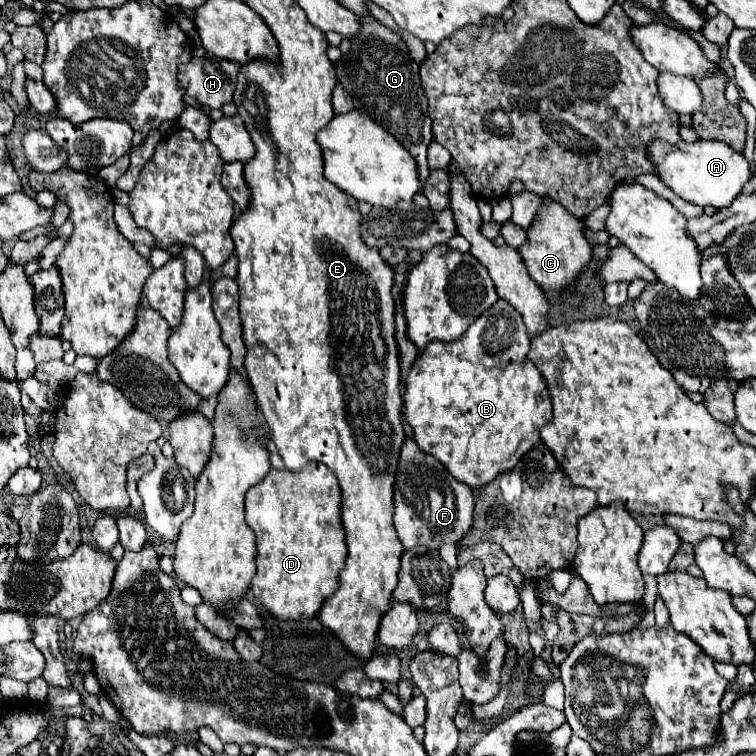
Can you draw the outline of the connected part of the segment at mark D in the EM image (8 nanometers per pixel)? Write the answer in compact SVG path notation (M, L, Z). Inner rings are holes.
M309 463L305 465L301 471L297 473L291 473L291 471L277 471L277 469L271 469L269 475L259 481L257 485L253 485L249 491L247 491L247 497L245 497L245 519L249 523L249 527L255 531L257 535L257 573L251 581L251 591L255 595L255 599L259 599L259 603L279 621L305 621L305 619L311 619L319 613L323 601L333 593L337 591L337 575L341 573L341 567L345 567L345 533L343 533L343 527L341 527L341 517L339 517L339 509L341 509L341 491L339 491L339 485L337 485L337 479L335 475L321 463Z

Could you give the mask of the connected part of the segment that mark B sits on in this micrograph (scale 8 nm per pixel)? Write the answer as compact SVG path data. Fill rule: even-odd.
M499 299L491 309L487 309L481 317L477 317L473 321L473 325L465 331L465 335L457 341L451 341L451 343L443 343L443 341L431 341L425 351L421 353L421 357L415 359L415 363L411 365L411 371L409 375L405 377L405 395L403 395L403 415L405 415L405 421L411 425L413 429L413 439L417 441L417 445L421 447L421 451L425 453L431 453L437 461L441 461L445 465L445 469L455 477L459 479L461 483L467 483L471 489L479 489L479 487L485 487L485 483L493 481L497 475L513 469L521 455L525 455L533 445L539 443L539 429L543 425L547 425L551 421L551 397L549 397L549 391L545 387L545 379L539 375L537 367L527 359L527 353L529 353L529 335L525 331L525 325L523 325L523 319L521 319L521 313L517 309L513 309L507 301Z

